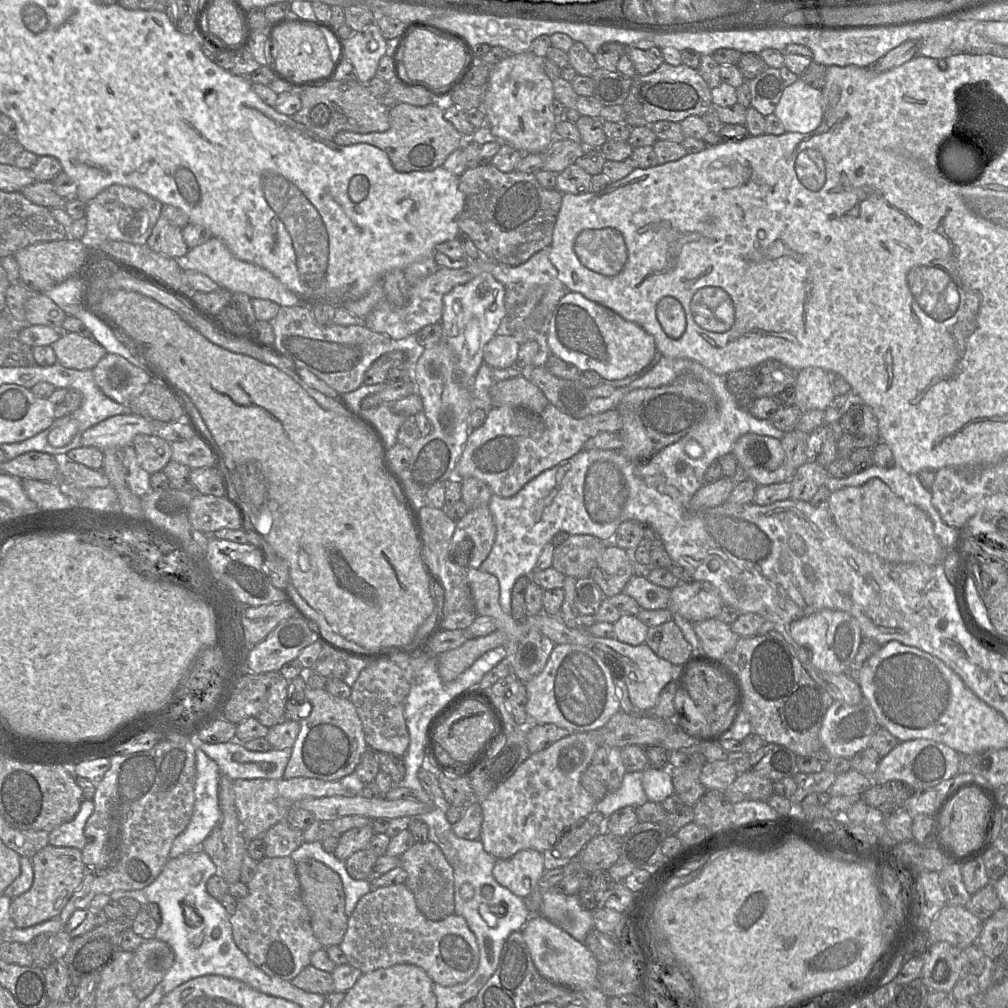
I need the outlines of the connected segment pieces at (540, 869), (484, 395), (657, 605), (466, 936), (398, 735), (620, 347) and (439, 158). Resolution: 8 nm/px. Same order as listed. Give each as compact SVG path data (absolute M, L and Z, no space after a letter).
M534 849L518 851L510 858L496 860L493 877L514 895L526 898L545 872L543 853Z
M482 361L472 388L473 408L481 408L489 411L493 407L490 395L492 386L501 380L522 374L525 373L518 367L515 367L515 365L504 369L496 369Z
M633 576L622 590L639 604L643 610L666 609L671 590L651 583L648 578Z
M405 884L381 887L362 896L348 918L347 931L339 945L348 964L363 974L397 964L411 964L422 968L435 984L453 986L468 980L479 964L479 947L476 936L466 920L452 914L440 921L427 919L417 908L414 895Z
M410 652L396 654L386 660L369 662L354 685L351 687L350 700L354 704L361 720L364 737L369 749L403 757L410 737L404 718L404 706L417 673L428 660L428 654Z
M568 291L555 307L546 342L553 355L581 371L594 370L608 382L641 371L657 352L653 336L641 326L573 291Z
M436 101L426 106L399 104L390 109L390 128L385 132L357 134L339 132L333 139L339 145L366 143L387 153L399 172L432 171L443 166L448 156L464 146L464 137L445 119L444 103Z

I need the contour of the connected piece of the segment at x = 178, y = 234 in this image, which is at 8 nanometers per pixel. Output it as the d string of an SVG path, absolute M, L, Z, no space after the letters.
M160 216L147 241L148 247L158 253L183 261L188 246L183 239L182 229Z

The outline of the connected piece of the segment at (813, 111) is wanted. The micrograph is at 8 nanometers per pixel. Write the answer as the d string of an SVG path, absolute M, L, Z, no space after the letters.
M798 78L784 88L773 113L787 132L812 132L823 118L822 92Z

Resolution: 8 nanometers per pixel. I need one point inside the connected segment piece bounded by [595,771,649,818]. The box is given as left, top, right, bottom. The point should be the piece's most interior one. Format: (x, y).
(631, 792)

